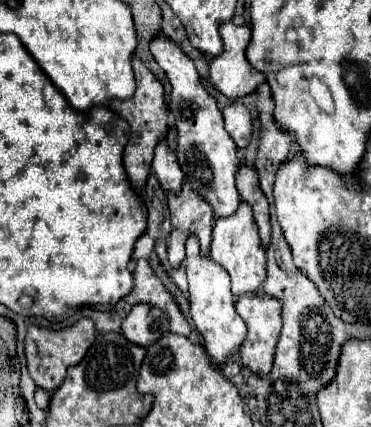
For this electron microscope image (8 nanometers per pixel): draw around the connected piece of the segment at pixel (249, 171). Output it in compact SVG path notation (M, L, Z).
M246 163L240 165L238 175L236 175L236 189L240 193L240 197L246 201L246 197L254 197L254 189L248 189L248 185L256 185L258 183L258 173L254 167L248 167Z

